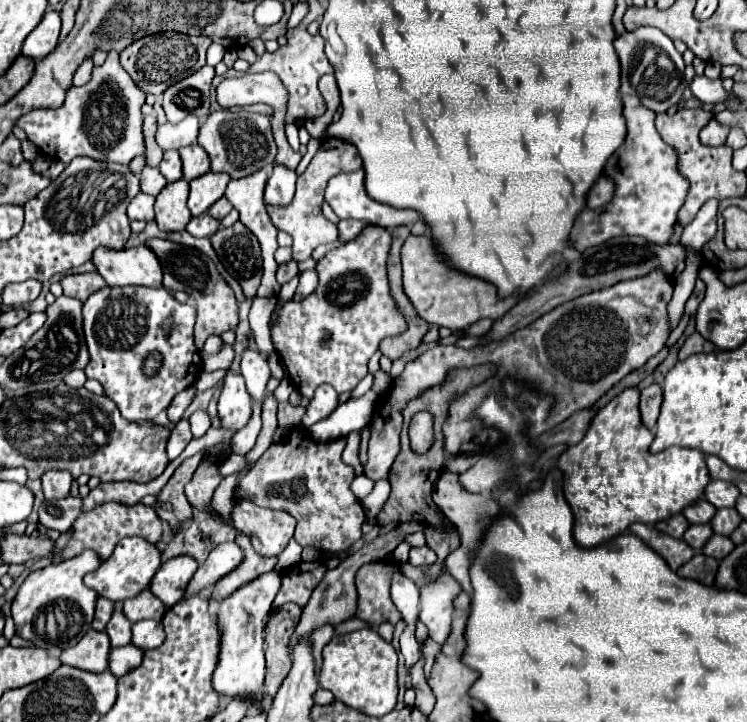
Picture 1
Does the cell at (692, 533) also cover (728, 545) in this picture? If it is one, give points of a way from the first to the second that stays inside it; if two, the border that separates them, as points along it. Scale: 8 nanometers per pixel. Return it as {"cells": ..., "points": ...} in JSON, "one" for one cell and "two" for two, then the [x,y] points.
{"cells":"two","points":[[701,553],[701,551],[704,549],[704,546],[706,545],[706,542],[708,542],[708,540],[715,533]]}

